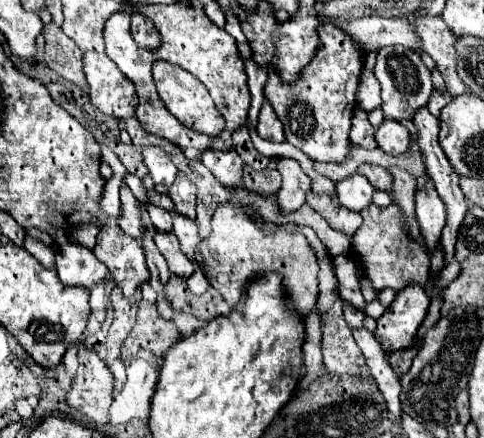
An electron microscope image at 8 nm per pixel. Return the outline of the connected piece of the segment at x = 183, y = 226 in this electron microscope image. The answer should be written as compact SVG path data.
M171 211L171 213L173 213L173 233L177 235L177 239L181 243L181 251L191 261L195 261L195 245L199 245L199 241L201 241L199 229L191 217L177 213L177 211Z

